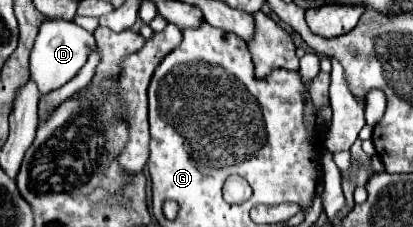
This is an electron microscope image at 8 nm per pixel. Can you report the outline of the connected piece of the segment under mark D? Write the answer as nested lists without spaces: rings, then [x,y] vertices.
[[[55,19],[44,21],[38,29],[38,37],[30,55],[30,77],[38,85],[40,93],[46,95],[52,89],[62,87],[66,81],[70,81],[86,63],[88,55],[96,46],[93,33],[88,32],[72,21]]]

